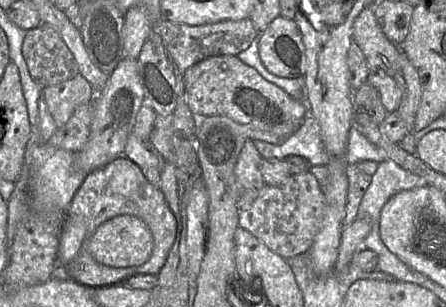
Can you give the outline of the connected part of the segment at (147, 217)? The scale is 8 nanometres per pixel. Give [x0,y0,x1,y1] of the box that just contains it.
[68,156,177,275]

